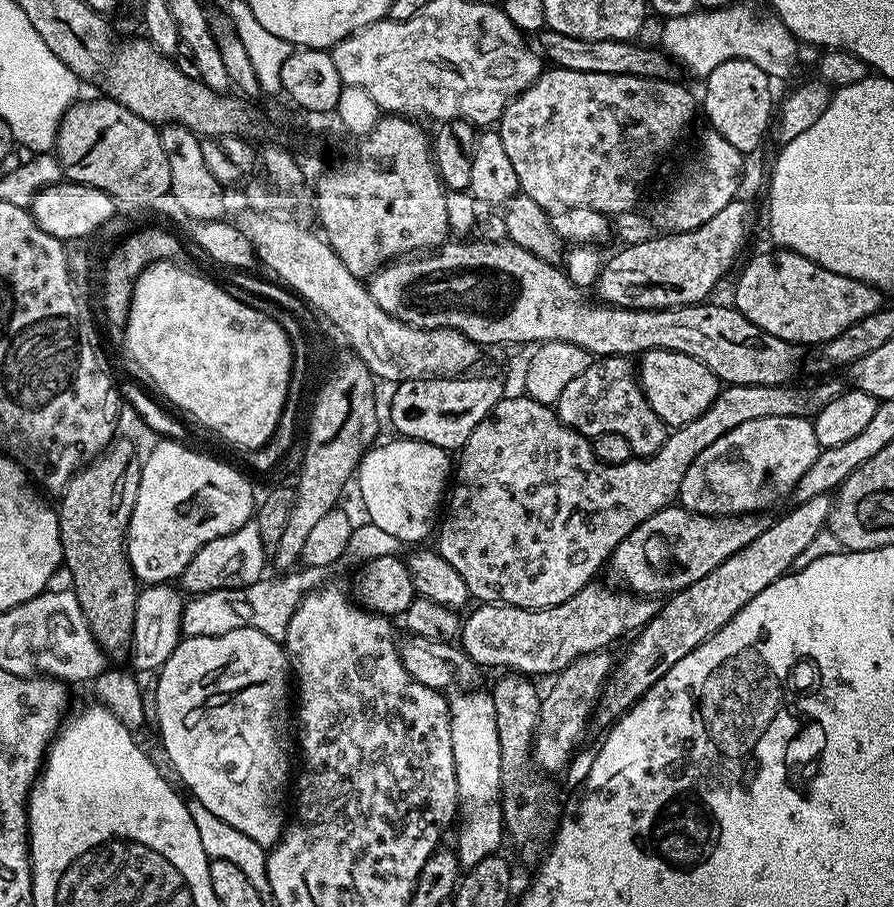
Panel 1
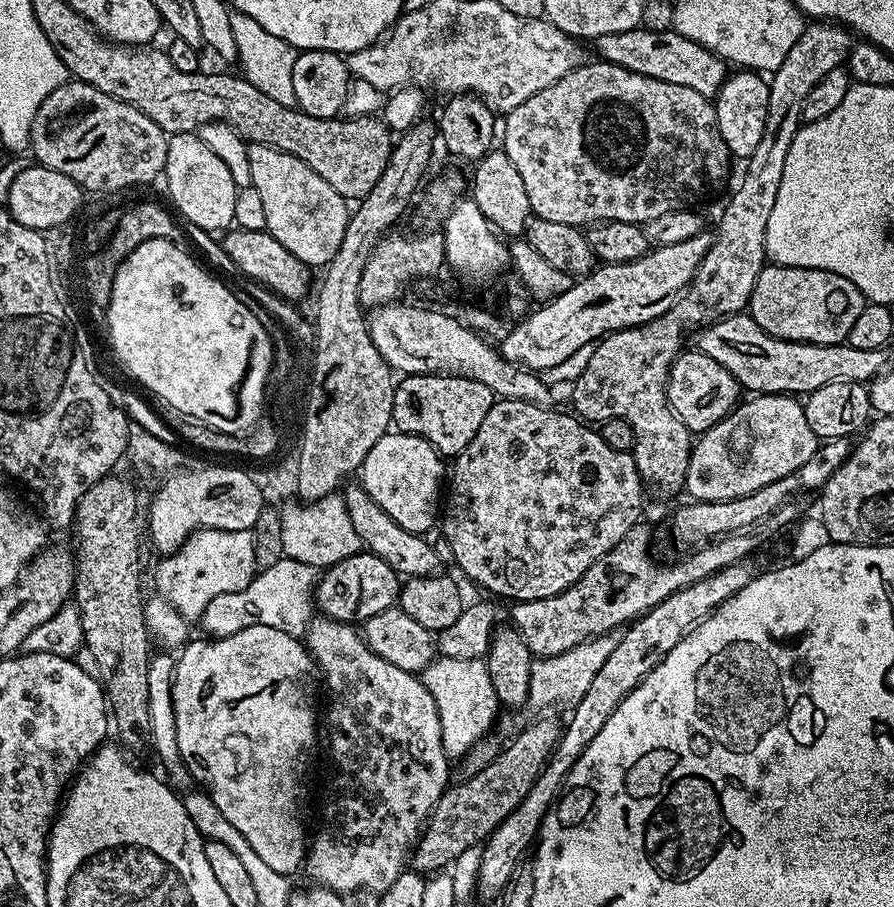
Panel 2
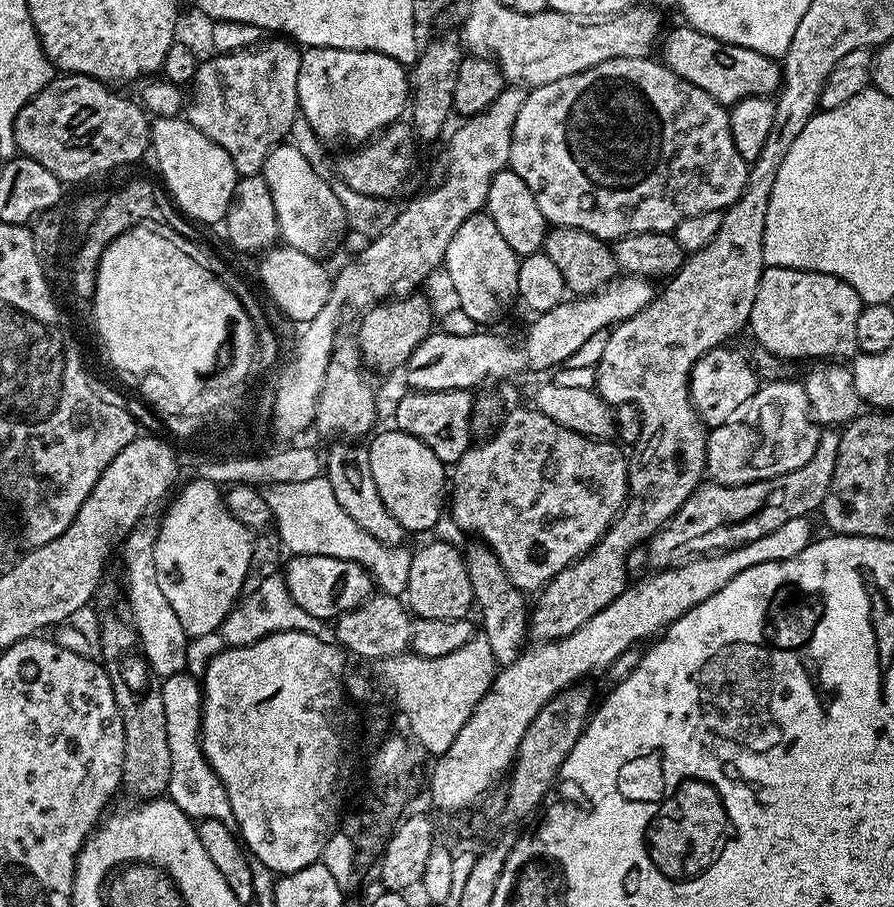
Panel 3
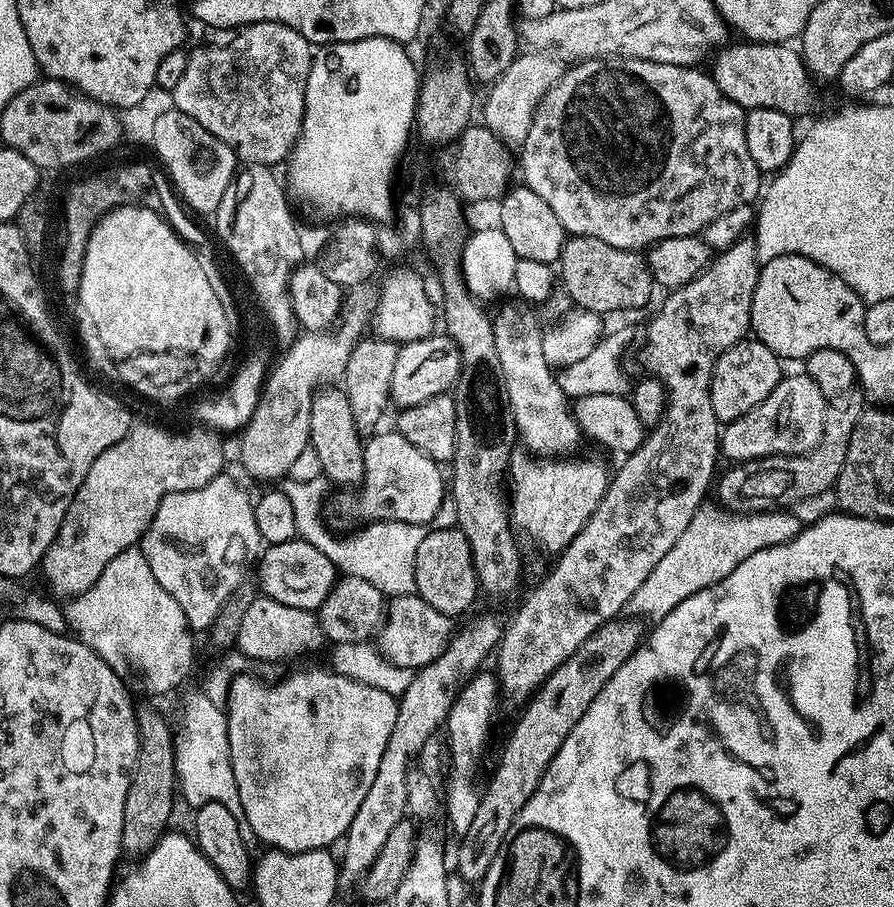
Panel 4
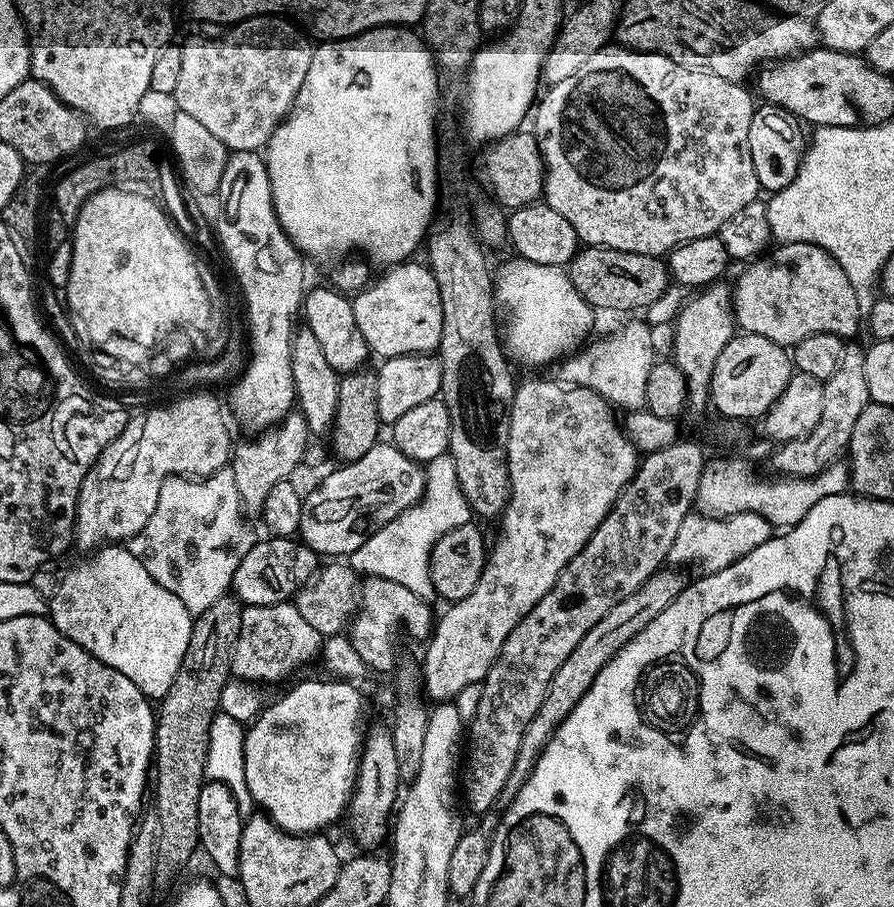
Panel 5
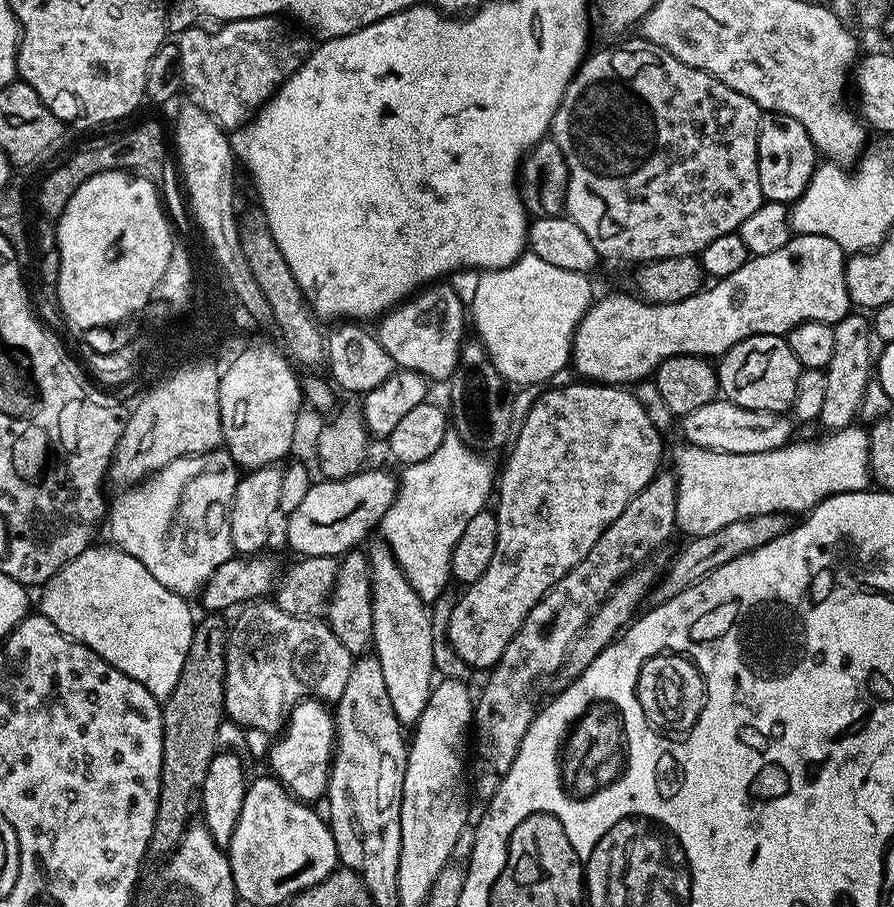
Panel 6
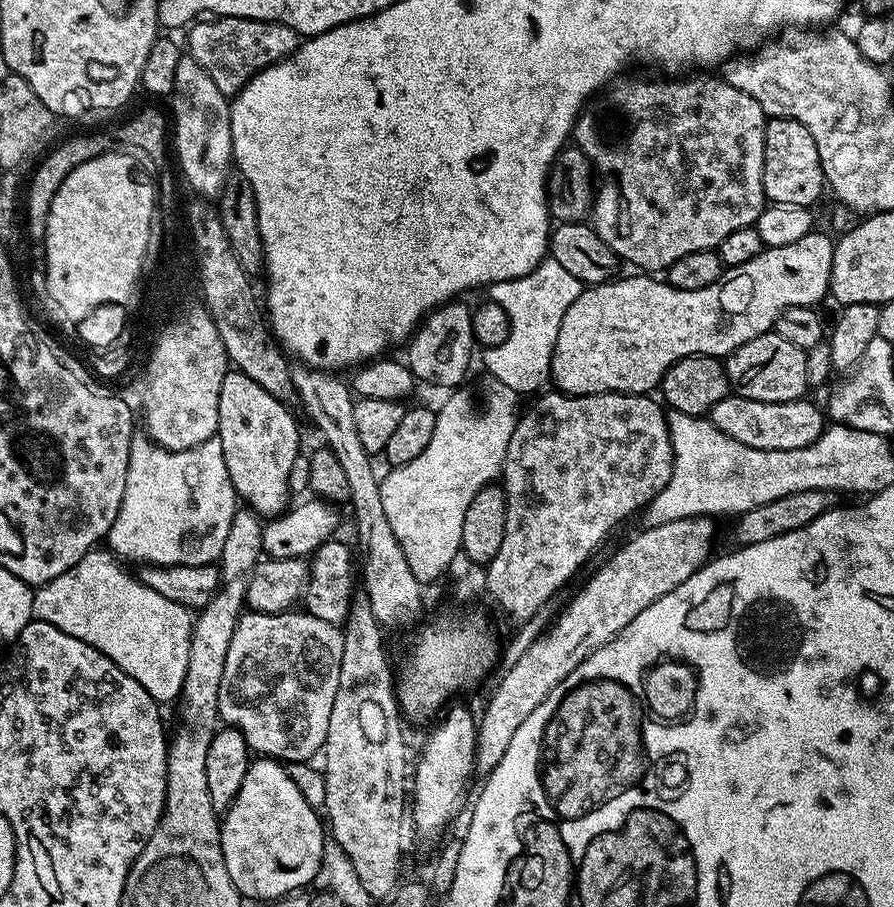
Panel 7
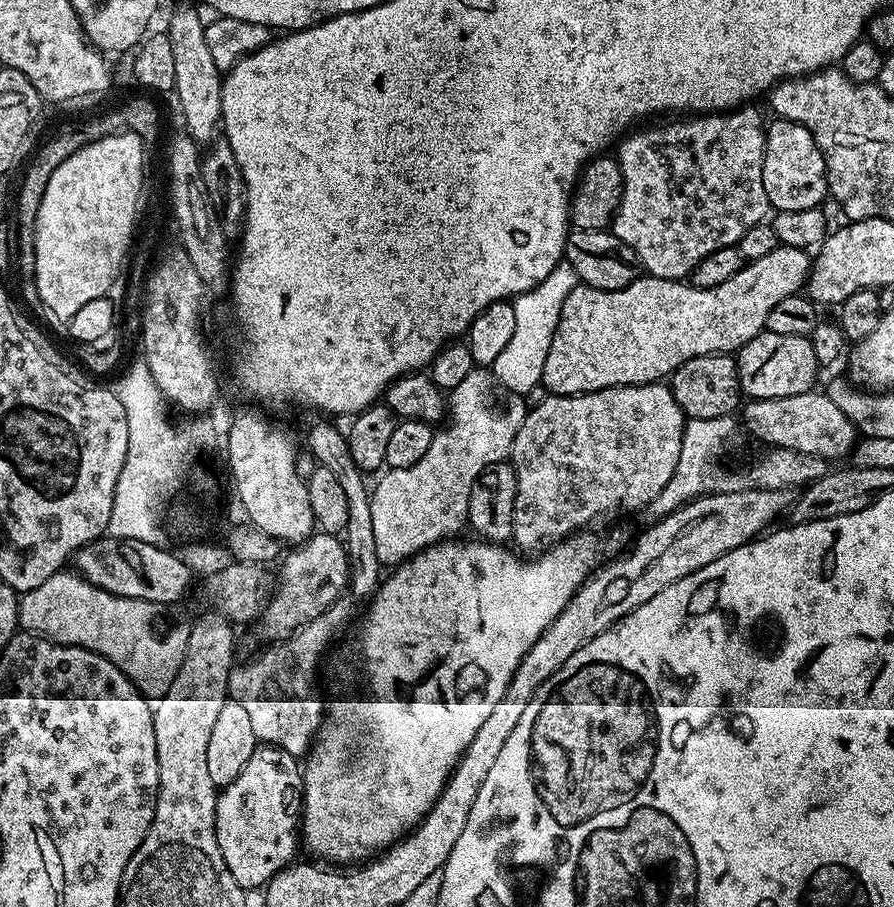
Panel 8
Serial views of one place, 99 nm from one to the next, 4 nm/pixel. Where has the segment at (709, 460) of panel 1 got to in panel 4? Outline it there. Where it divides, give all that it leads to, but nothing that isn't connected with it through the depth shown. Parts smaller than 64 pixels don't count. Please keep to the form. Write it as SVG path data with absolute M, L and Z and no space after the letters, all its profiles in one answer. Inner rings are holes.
M799 374L800 376L788 376L785 375L781 379L778 386L774 386L774 390L771 392L761 404L756 407L753 412L747 412L742 414L736 420L727 421L723 425L722 431L720 433L720 451L725 457L729 456L729 461L732 462L751 462L757 460L758 458L766 458L767 456L801 456L803 452L809 452L814 446L818 446L818 442L822 438L822 422L826 418L826 410L828 409L829 401L824 399L822 390L818 390L818 386L814 386L814 382L807 374Z

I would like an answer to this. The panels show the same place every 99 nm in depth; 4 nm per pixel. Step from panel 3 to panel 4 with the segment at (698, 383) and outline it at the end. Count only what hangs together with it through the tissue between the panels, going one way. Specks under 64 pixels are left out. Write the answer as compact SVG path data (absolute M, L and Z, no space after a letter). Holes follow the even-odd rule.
M755 338L738 341L730 350L723 352L718 362L712 367L712 385L710 402L714 402L714 414L727 422L736 420L742 414L753 412L768 395L778 386L782 379L782 361L768 347Z

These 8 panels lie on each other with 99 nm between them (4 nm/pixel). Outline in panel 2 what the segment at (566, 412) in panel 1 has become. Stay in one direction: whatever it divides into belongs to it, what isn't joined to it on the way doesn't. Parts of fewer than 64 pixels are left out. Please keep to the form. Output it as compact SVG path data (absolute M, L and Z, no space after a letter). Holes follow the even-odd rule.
M812 22L802 30L798 42L786 54L786 59L778 70L771 73L768 80L768 105L766 106L766 127L762 129L762 139L754 154L746 161L748 168L736 193L728 200L724 213L720 216L720 225L712 236L710 250L702 258L698 270L694 274L692 283L673 304L672 309L648 324L641 324L639 328L624 328L620 332L609 332L596 344L594 354L590 354L590 362L586 370L571 385L572 404L576 408L612 408L611 415L630 422L634 430L634 446L631 454L636 459L636 469L645 485L656 487L660 496L672 496L676 491L684 488L686 470L690 462L690 454L694 443L693 433L689 432L667 402L668 398L668 370L672 367L676 357L685 347L684 335L691 333L697 326L707 325L714 320L721 320L723 316L735 316L747 309L754 282L758 282L758 274L766 266L764 247L766 246L766 222L770 222L770 213L778 198L778 186L782 183L782 169L786 166L786 154L790 154L790 142L802 127L802 106L806 106L806 98L810 90L830 74L830 70L841 67L847 61L852 51L854 36L849 29L835 22Z

